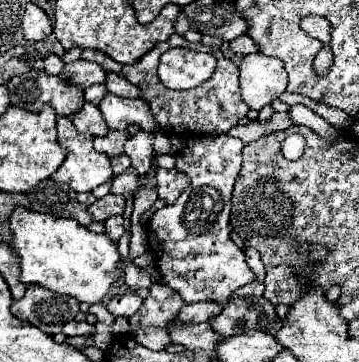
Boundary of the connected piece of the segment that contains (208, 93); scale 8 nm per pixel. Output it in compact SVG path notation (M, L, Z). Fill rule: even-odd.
M172 34L166 42L162 44L156 44L148 54L144 54L138 62L130 64L130 66L124 66L124 78L130 80L132 84L136 84L142 94L144 94L144 100L150 104L150 110L152 110L152 116L158 124L158 128L170 136L178 136L182 138L184 142L188 140L194 140L194 138L200 138L204 134L226 134L232 126L238 124L240 118L244 118L248 114L248 106L242 102L240 98L240 86L238 86L238 66L224 58L222 52L218 48L212 48L212 46L204 46L204 44L190 44L186 42L182 36L178 34ZM170 48L190 48L190 50L196 50L196 52L212 52L214 58L218 60L216 64L216 70L212 74L210 80L206 80L204 84L200 84L198 88L190 88L190 90L170 90L166 88L160 80L158 80L158 74L156 74L156 68L158 68L158 58L170 50Z

